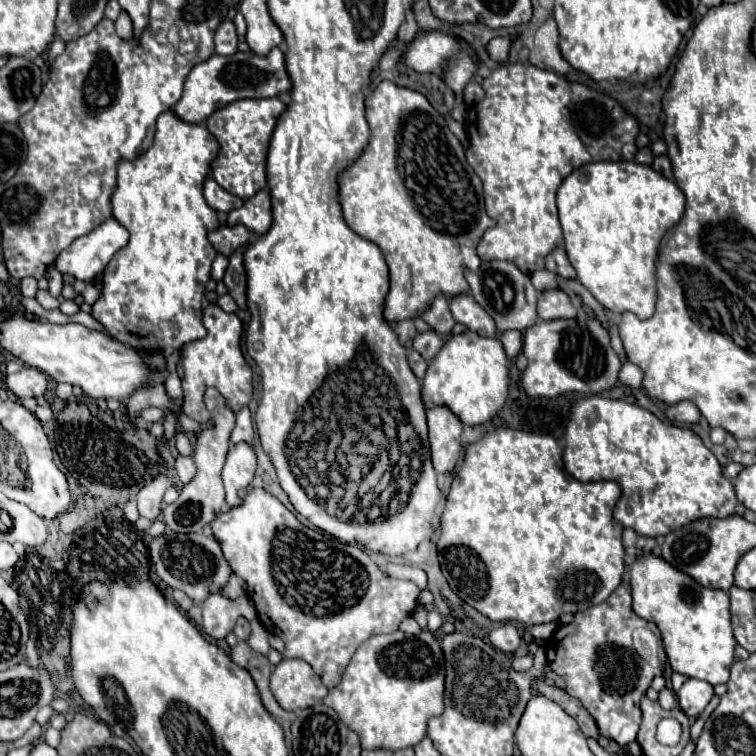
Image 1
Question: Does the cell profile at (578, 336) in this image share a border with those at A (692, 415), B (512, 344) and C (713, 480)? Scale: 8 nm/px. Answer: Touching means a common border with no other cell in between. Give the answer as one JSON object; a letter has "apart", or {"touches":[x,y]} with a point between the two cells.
{"A":"apart","B":{"touches":[521,342]},"C":{"touches":[591,394]}}

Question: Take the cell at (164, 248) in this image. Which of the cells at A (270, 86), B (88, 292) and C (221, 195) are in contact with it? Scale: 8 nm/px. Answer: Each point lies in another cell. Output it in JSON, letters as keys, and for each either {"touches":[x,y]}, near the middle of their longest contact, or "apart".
{"A":{"touches":[185,120]},"B":{"touches":[99,294]},"C":{"touches":[206,200]}}

